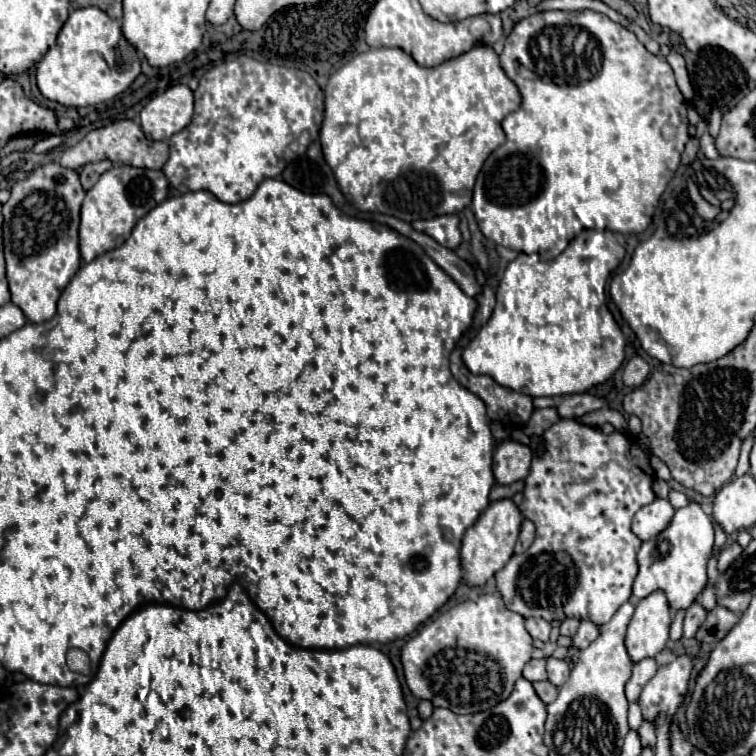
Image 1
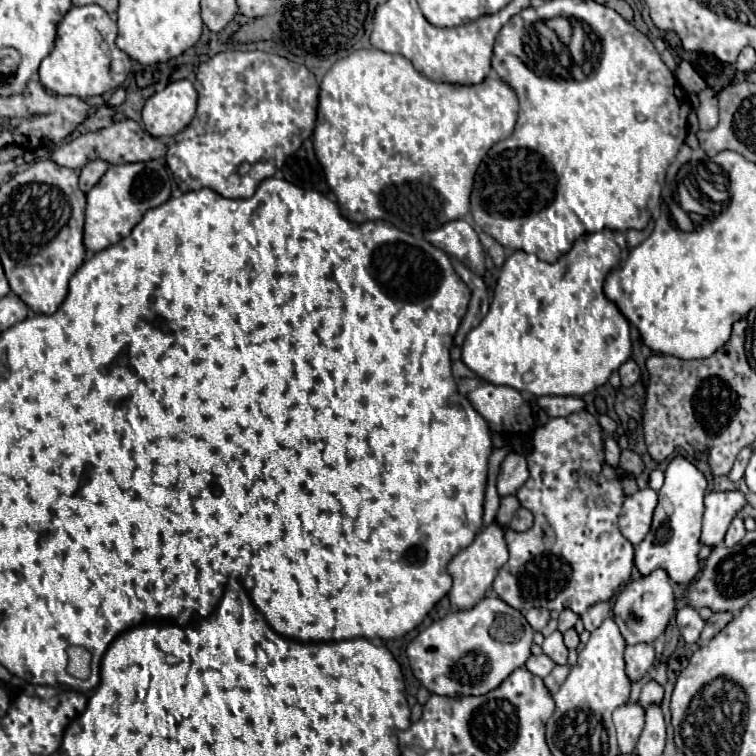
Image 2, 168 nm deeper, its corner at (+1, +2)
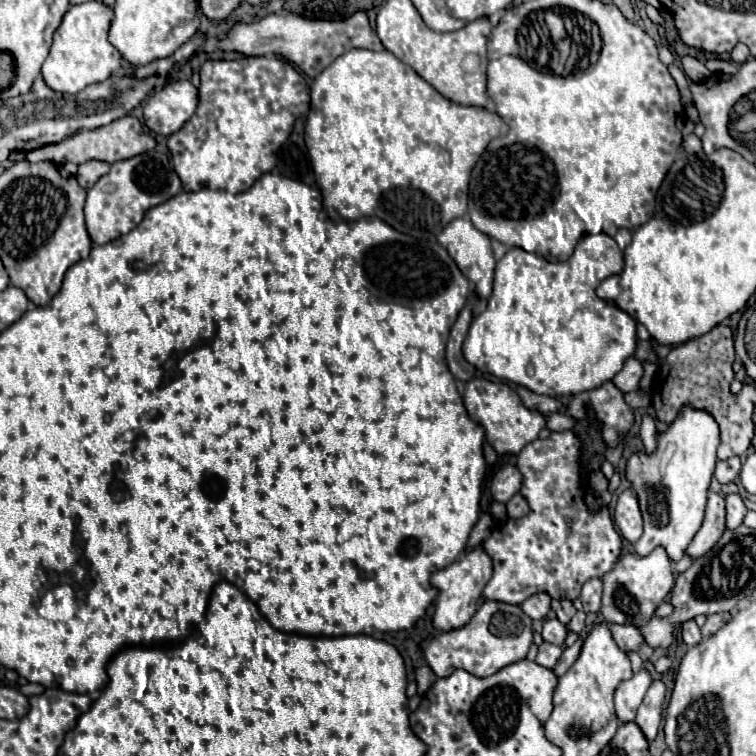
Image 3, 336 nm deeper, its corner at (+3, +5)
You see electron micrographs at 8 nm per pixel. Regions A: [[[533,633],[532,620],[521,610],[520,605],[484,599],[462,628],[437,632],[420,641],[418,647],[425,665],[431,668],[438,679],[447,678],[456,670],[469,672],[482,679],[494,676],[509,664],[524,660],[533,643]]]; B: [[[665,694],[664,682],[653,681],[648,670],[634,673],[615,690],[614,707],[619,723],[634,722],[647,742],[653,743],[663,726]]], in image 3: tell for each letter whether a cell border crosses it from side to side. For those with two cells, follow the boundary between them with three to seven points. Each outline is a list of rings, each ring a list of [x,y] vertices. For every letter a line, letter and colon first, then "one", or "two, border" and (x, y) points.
A: one
B: two, border (653, 681), (636, 709), (634, 721)

